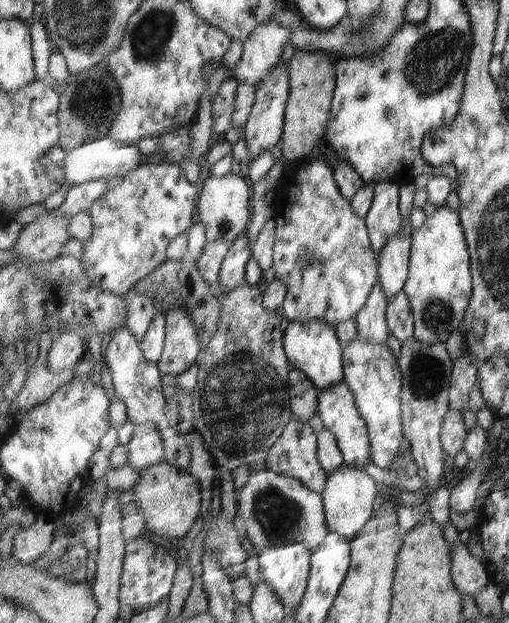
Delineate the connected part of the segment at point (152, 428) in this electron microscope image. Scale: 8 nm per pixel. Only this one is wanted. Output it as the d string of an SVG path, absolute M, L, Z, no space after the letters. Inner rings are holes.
M144 422L134 427L128 446L128 461L133 468L147 468L161 463L165 456L165 443L154 422Z

